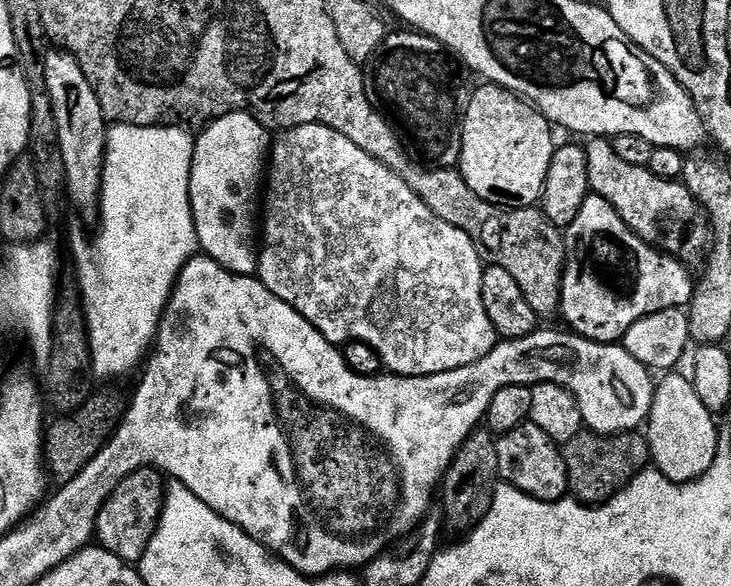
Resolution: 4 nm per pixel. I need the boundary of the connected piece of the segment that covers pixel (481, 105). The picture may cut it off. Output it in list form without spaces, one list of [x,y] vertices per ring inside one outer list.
[[[487,82],[481,83],[481,88],[477,90],[473,96],[469,95],[466,100],[466,107],[462,113],[462,150],[460,151],[460,163],[458,165],[459,175],[468,183],[468,188],[478,198],[482,198],[488,204],[494,204],[501,208],[530,208],[539,205],[544,198],[544,184],[548,181],[548,171],[552,165],[552,155],[556,152],[557,145],[552,144],[552,132],[554,133],[553,125],[548,123],[548,120],[539,110],[532,107],[527,100],[519,97],[514,92],[507,92],[505,88],[500,88],[496,84]]]

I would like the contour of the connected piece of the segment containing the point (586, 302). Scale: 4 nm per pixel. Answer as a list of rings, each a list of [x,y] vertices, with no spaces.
[[[589,195],[584,209],[570,226],[570,232],[577,236],[580,268],[569,267],[565,271],[559,309],[563,315],[560,324],[565,331],[602,344],[623,345],[631,341],[634,330],[642,322],[663,316],[665,310],[652,308],[660,300],[660,280],[652,272],[644,276],[644,260],[636,268],[636,260],[624,260],[620,256],[620,242],[626,239],[630,229],[625,224],[616,224],[618,215],[600,204],[600,196]]]

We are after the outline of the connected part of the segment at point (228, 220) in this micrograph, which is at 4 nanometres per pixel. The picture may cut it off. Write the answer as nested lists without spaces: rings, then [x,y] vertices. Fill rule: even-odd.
[[[249,111],[232,112],[228,116],[220,116],[211,121],[203,129],[201,136],[195,137],[194,143],[196,153],[192,156],[192,216],[196,219],[196,233],[199,245],[202,247],[203,253],[208,255],[214,262],[218,262],[227,272],[233,272],[236,276],[256,276],[260,266],[260,253],[258,251],[258,225],[262,220],[262,197],[266,192],[266,179],[264,180],[264,167],[268,164],[268,136],[269,129],[256,119]]]

